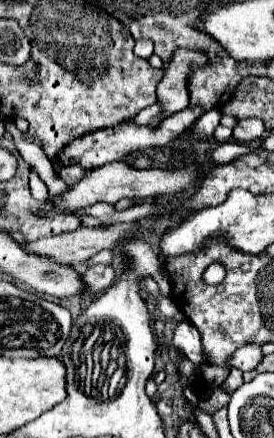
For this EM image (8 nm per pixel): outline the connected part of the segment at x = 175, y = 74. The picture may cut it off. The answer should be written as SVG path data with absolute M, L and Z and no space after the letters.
M178 52L174 60L170 62L170 68L166 70L162 82L158 84L156 96L162 106L162 114L156 116L148 126L158 128L158 124L166 118L176 114L176 110L184 110L188 106L188 96L186 96L186 72L188 68L194 68L194 64L206 64L206 54L204 52Z

